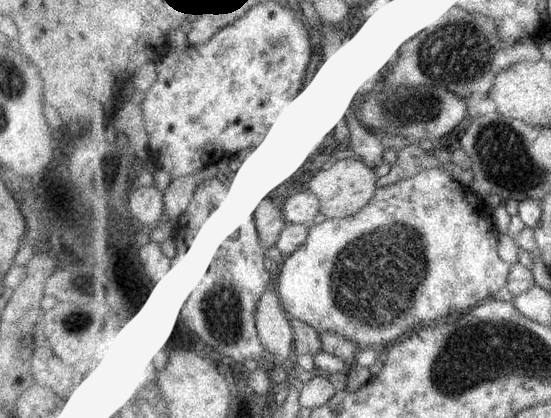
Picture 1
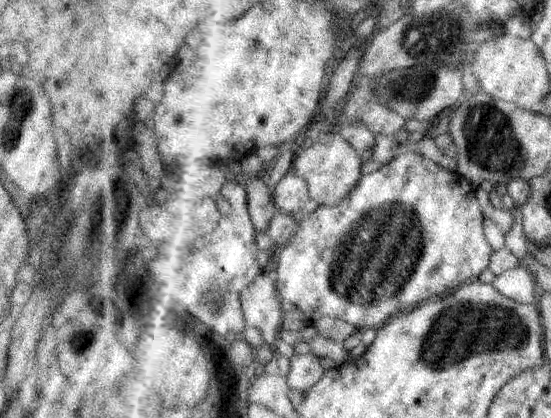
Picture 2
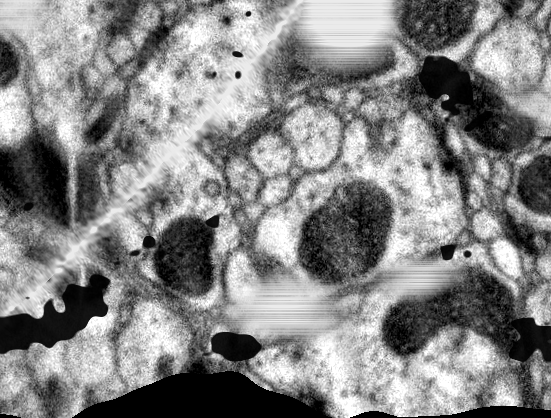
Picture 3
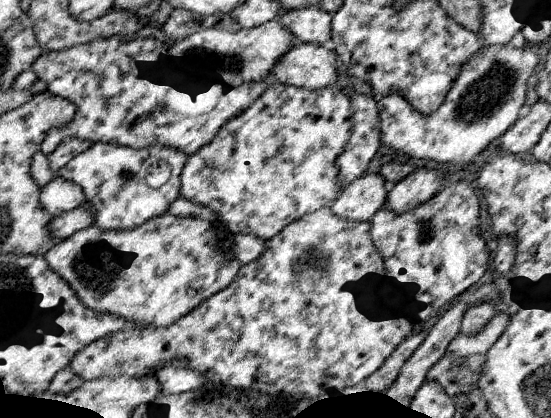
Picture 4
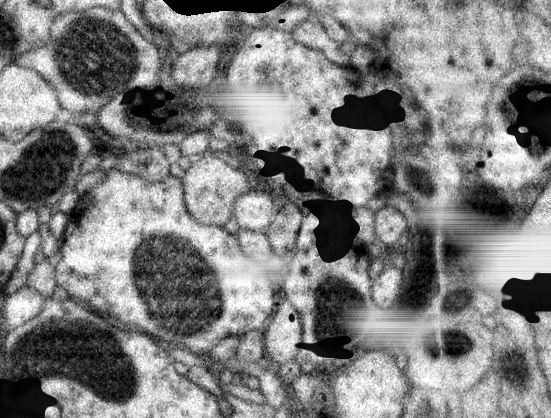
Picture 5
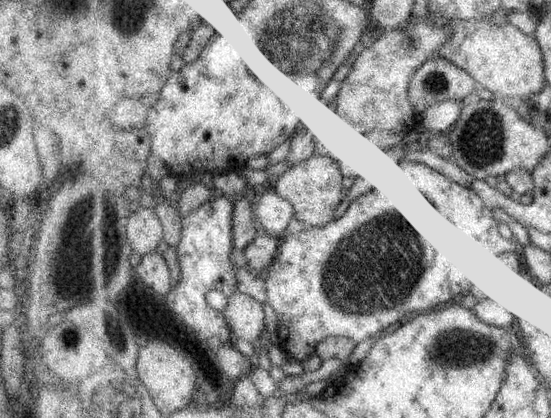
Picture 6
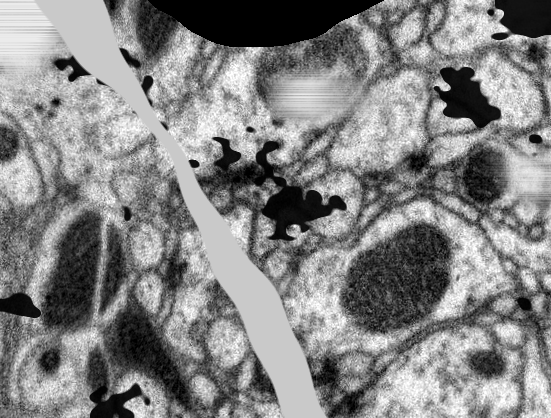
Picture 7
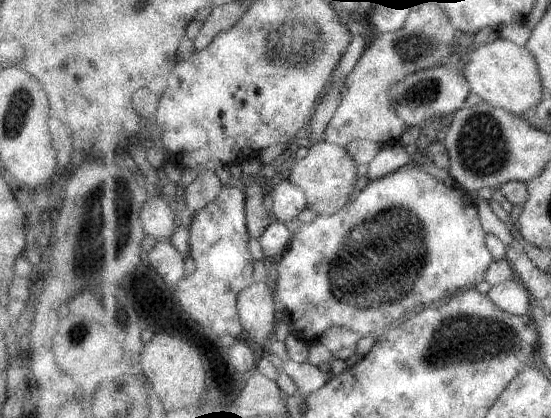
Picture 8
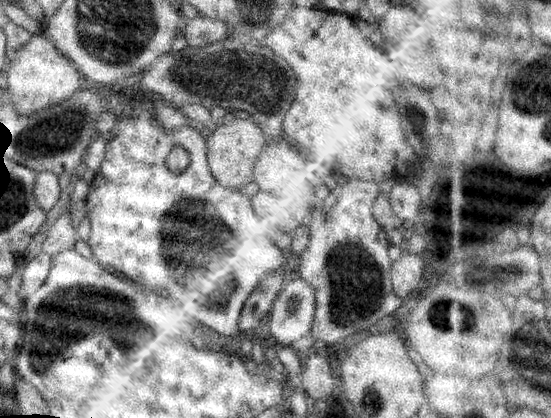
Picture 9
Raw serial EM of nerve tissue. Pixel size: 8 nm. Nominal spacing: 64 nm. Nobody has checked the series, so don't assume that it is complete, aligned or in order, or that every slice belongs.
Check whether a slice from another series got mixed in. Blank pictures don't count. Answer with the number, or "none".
4

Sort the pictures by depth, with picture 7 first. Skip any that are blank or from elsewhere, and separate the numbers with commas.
7, 6, 8, 2, 1, 5, 3, 9

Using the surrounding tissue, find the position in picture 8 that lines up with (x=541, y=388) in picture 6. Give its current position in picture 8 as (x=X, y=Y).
(x=548, y=380)

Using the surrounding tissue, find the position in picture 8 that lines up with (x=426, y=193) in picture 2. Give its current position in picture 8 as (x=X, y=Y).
(x=425, y=201)

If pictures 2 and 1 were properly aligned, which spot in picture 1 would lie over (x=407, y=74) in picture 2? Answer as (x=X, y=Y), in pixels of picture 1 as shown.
(x=420, y=95)

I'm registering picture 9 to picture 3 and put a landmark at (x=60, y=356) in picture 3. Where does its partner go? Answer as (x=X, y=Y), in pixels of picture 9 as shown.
(x=476, y=391)

